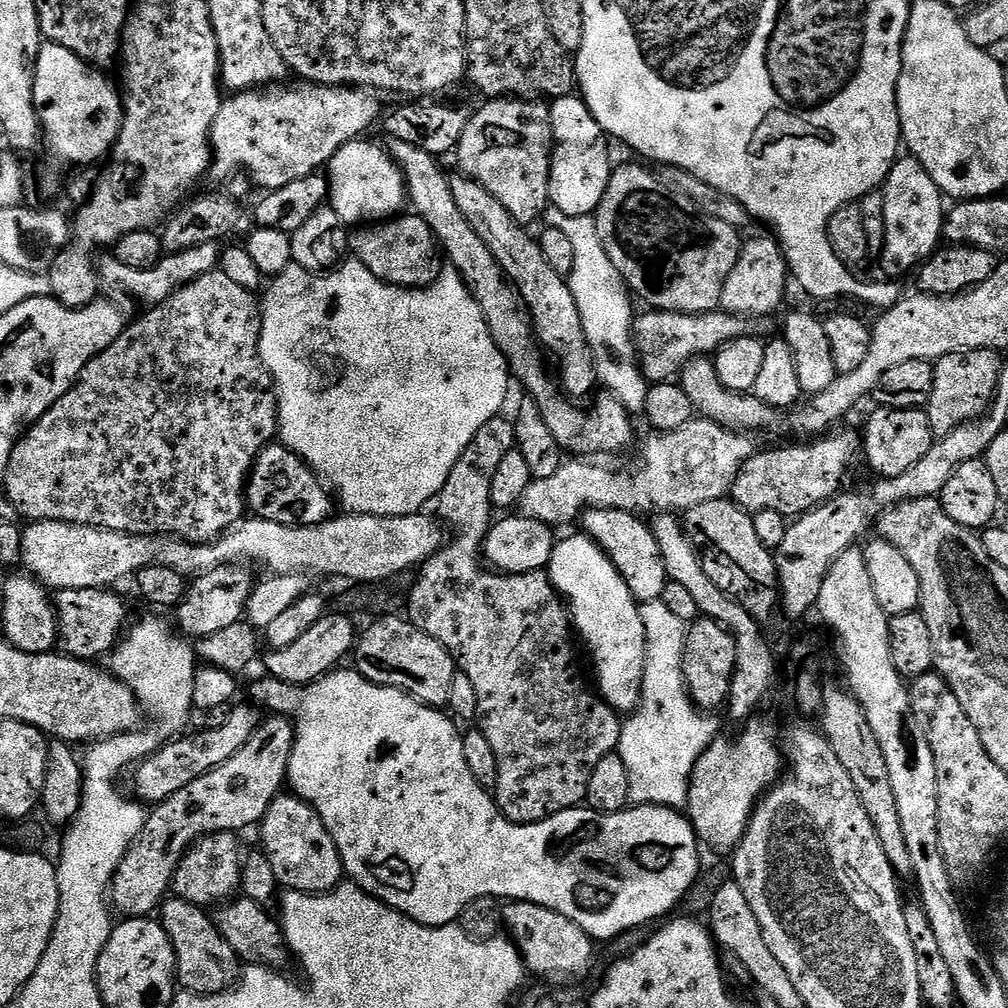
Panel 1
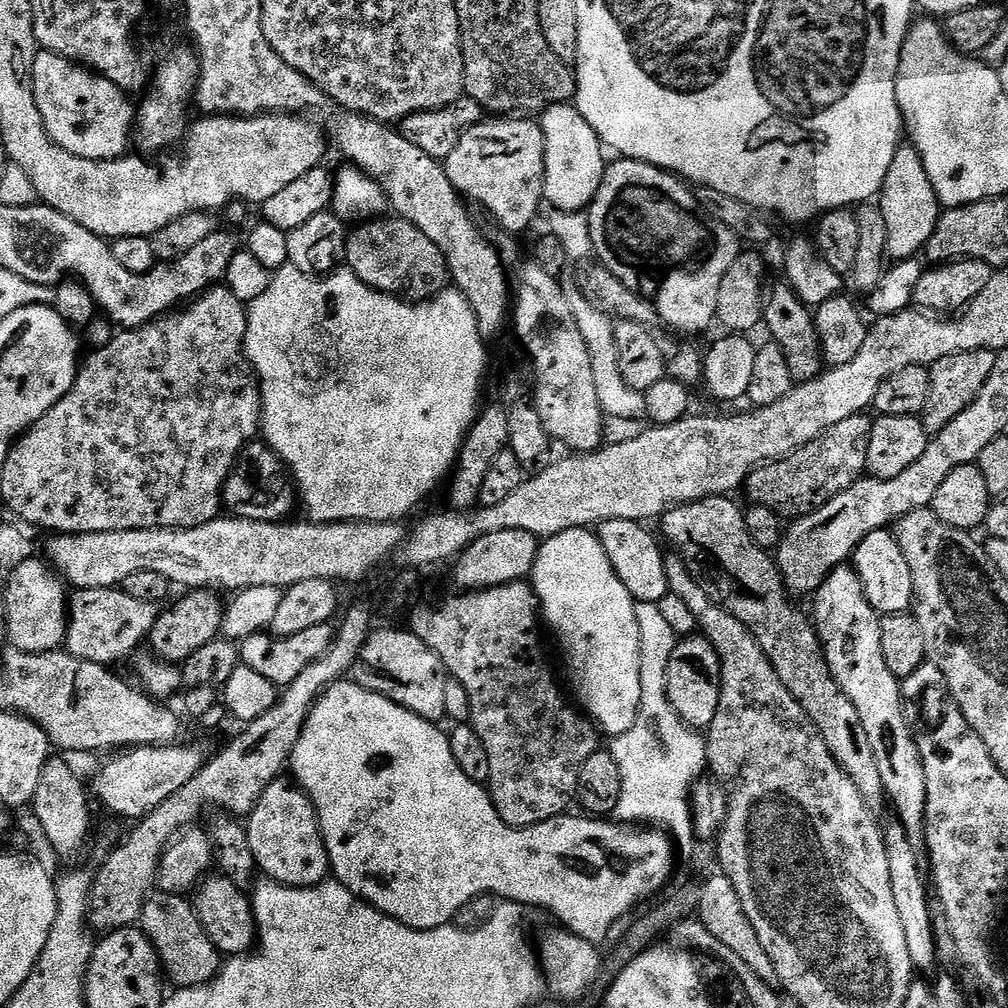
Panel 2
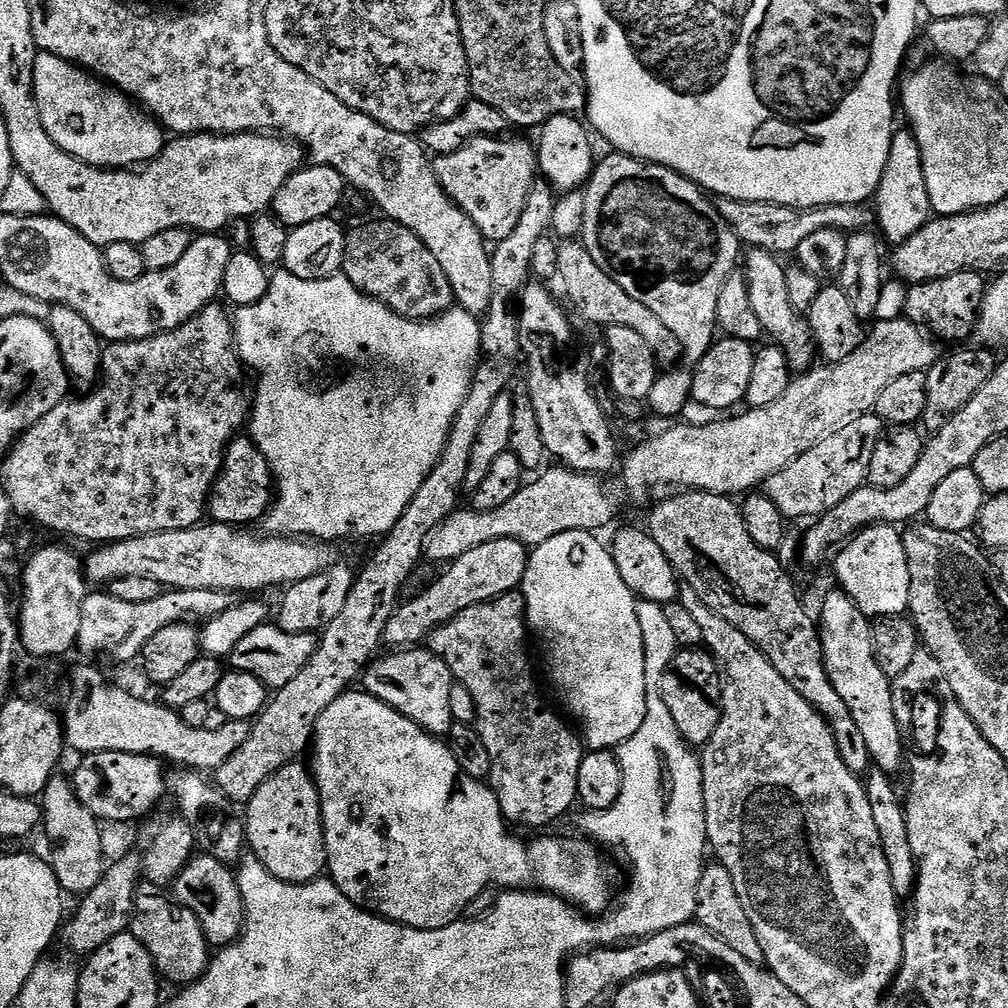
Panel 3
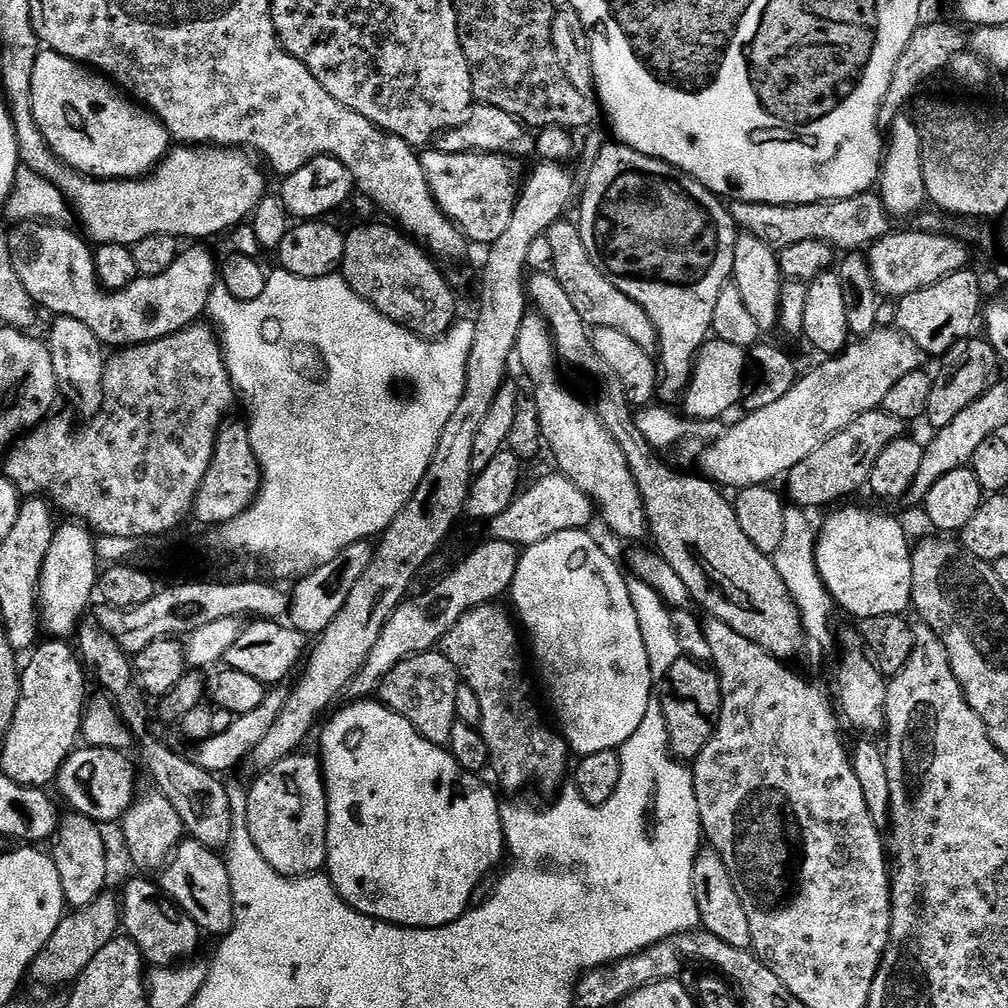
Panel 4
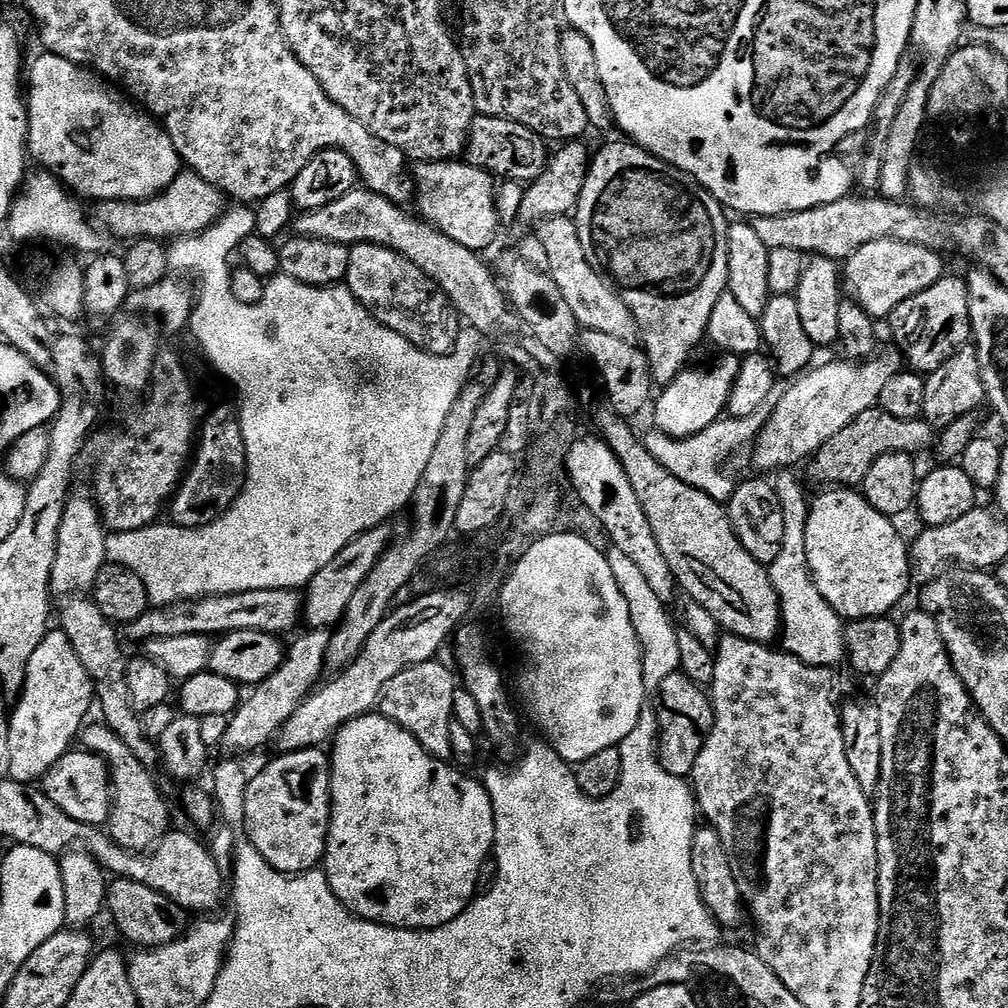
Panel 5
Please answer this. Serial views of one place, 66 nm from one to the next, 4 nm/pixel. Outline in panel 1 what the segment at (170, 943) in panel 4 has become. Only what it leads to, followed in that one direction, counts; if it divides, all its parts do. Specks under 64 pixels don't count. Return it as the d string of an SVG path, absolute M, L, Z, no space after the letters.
M168 898L158 909L158 919L172 944L176 959L176 979L185 993L213 996L225 992L237 975L238 958L217 931L213 919L203 907L179 898Z

